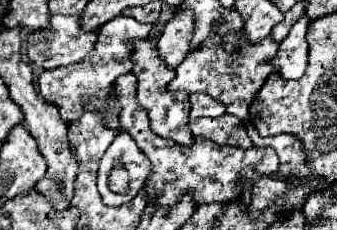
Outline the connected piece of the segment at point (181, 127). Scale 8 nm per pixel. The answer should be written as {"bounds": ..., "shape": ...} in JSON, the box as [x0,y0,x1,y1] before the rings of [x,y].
{"bounds":[131,39,193,147],"shape":[[[145,39],[145,41],[131,41],[131,61],[135,63],[133,75],[139,79],[137,97],[139,97],[139,103],[149,113],[151,129],[159,137],[171,137],[175,143],[179,143],[183,147],[193,145],[193,135],[191,135],[191,129],[187,125],[189,111],[191,111],[189,93],[187,91],[177,91],[177,93],[167,91],[167,83],[175,77],[175,71],[171,67],[167,67],[167,63],[163,63],[163,59],[159,59],[155,43],[149,41],[149,39]]]}

